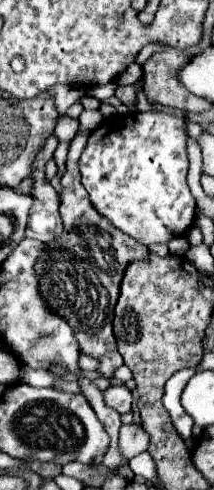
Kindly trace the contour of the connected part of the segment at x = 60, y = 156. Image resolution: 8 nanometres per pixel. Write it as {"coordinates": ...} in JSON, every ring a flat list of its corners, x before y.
{"coordinates":[[59,143,59,145,57,145,57,149,55,149,55,155,53,155,53,159,55,159,55,163,57,163,57,175,59,175,59,177,65,173,67,145,69,145,69,143]]}

